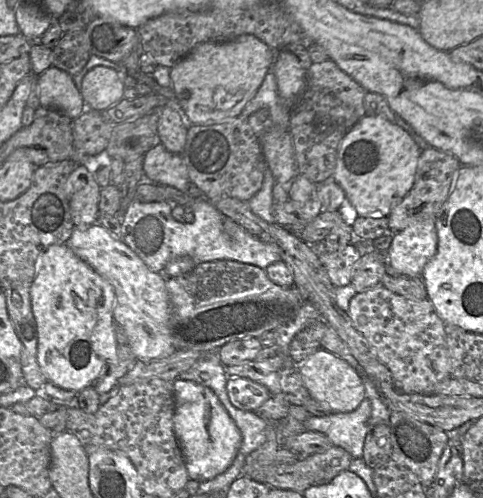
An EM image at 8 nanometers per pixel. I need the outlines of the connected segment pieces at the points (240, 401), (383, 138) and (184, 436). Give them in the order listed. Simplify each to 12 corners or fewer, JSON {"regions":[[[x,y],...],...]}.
{"regions":[[[228,379],[234,407],[252,412],[272,397],[262,384]],[[382,116],[343,138],[332,178],[359,216],[386,217],[421,151]],[[177,378],[174,432],[189,479],[235,460],[242,435],[216,394]]]}

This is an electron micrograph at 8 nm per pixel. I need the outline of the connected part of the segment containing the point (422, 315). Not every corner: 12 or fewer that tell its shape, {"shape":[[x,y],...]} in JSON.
{"shape":[[379,285],[348,315],[398,389],[452,378],[430,299]]}

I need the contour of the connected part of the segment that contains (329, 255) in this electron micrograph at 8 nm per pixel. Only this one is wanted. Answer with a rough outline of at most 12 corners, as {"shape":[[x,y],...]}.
{"shape":[[353,244],[314,248],[335,287],[351,283],[361,254]]}

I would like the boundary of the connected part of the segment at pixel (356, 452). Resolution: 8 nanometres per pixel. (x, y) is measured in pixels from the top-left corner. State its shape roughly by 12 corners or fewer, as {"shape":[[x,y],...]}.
{"shape":[[372,406],[310,416],[303,432],[325,434],[353,458],[362,458]]}

